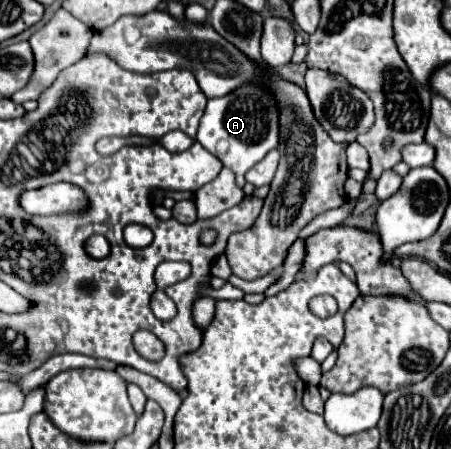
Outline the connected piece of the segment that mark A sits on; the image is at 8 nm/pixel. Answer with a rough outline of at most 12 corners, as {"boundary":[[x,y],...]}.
{"boundary":[[250,81],[208,99],[196,137],[245,175],[278,145],[278,105]]}

